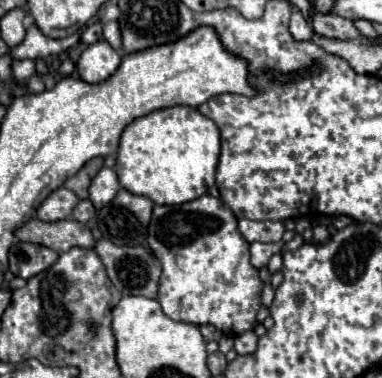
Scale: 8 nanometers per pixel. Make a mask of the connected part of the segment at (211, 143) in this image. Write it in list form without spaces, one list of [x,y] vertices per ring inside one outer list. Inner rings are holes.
[[[172,106],[134,120],[122,132],[116,174],[122,188],[146,196],[154,204],[184,204],[200,198],[214,186],[218,156],[218,126],[194,108]]]

